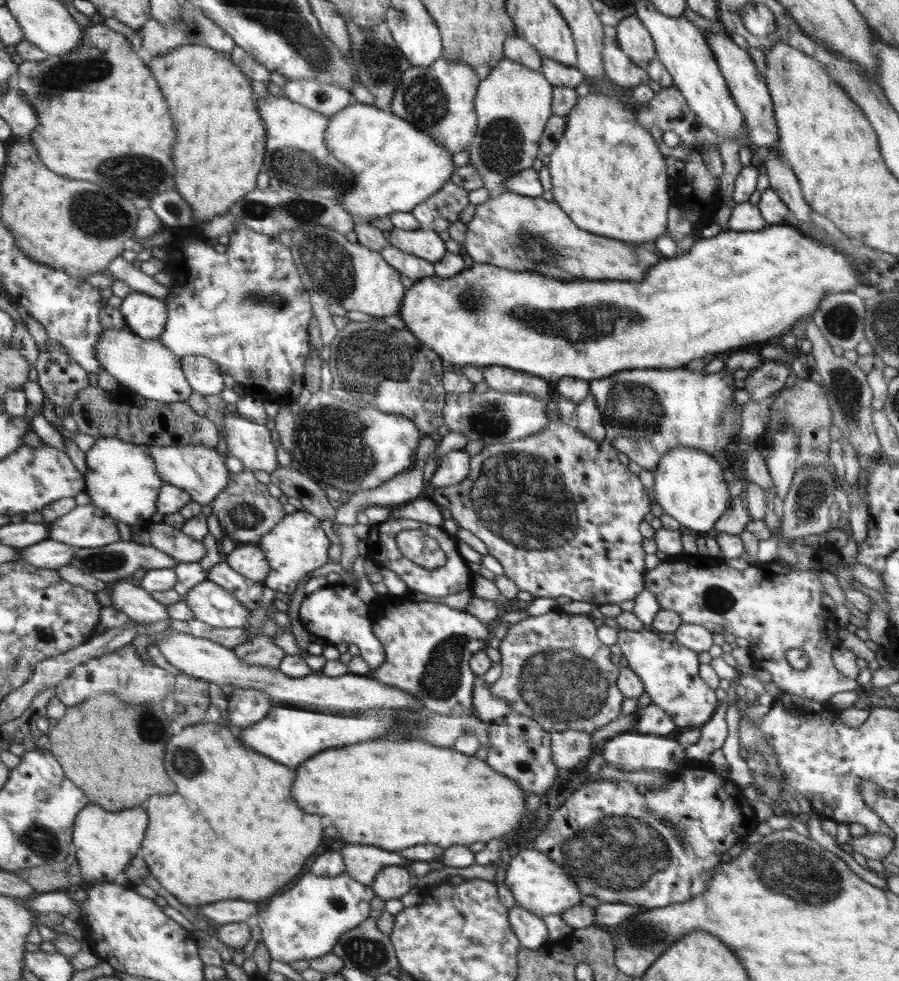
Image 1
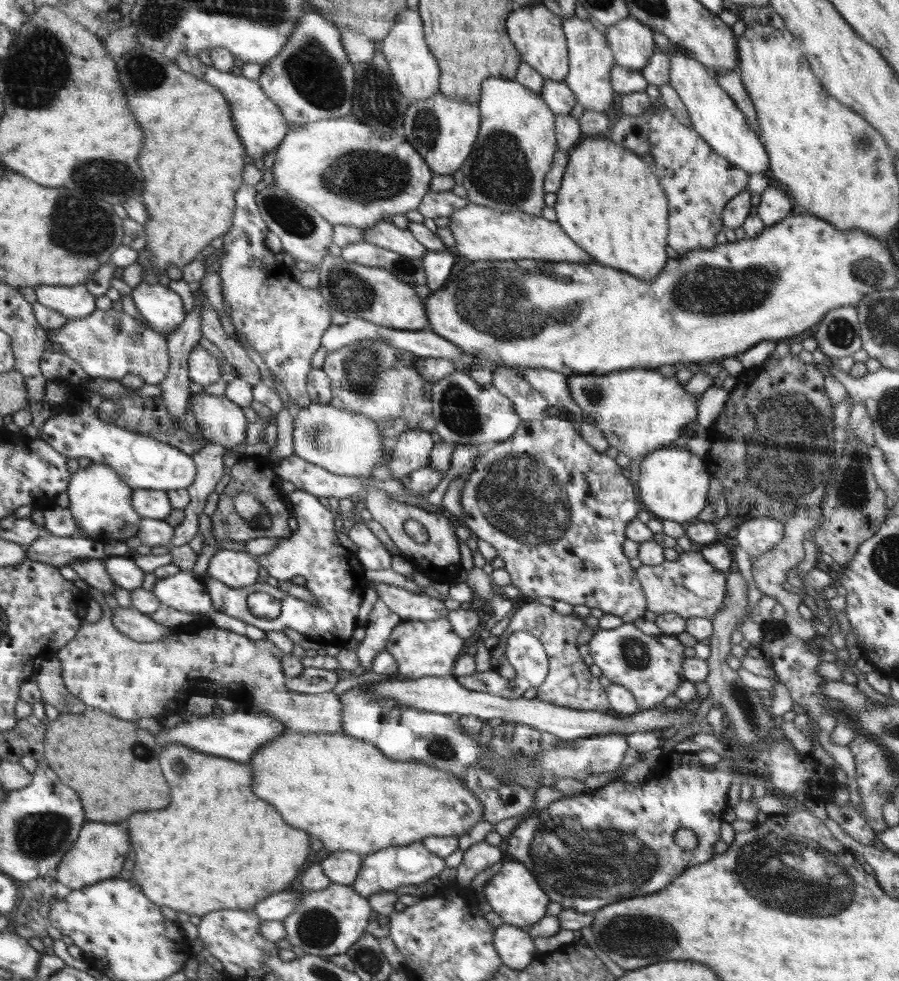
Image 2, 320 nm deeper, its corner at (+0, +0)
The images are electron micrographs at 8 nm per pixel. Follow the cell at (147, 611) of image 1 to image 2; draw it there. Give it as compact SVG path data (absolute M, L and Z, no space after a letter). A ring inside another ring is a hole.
M78 559L71 562L70 568L78 573L80 584L91 591L96 590L113 594L113 586L117 586L110 578L104 561L100 559Z

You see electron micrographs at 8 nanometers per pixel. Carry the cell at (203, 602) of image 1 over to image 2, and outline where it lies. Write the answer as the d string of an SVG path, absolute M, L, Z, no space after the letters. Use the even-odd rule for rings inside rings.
M181 570L172 576L158 579L150 591L162 605L176 610L209 616L214 613L214 603L206 591L206 585L190 571Z

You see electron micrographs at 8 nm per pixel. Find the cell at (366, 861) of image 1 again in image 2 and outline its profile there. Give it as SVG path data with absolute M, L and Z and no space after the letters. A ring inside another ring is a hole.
M348 850L331 852L320 862L324 874L338 884L351 885L363 869L364 855Z

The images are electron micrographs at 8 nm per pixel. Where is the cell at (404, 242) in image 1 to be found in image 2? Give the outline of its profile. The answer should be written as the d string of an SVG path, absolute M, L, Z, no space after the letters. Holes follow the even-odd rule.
M380 221L363 229L363 240L408 258L423 258L428 252L408 229L400 229L393 222Z

